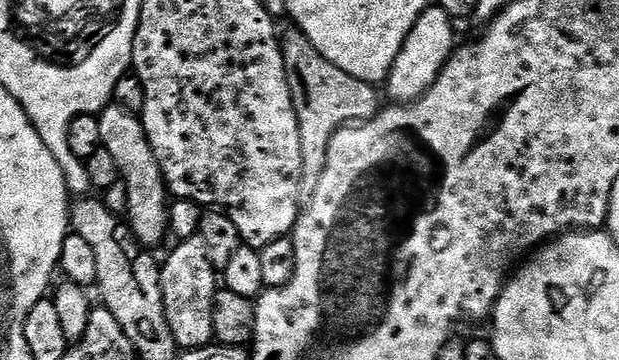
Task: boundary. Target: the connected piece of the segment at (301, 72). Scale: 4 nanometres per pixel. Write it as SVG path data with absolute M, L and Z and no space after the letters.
M291 31L281 38L284 67L288 75L288 87L292 91L292 103L296 107L296 119L300 127L300 155L302 156L302 183L312 187L320 179L326 166L326 152L332 135L351 123L361 123L378 114L379 90L366 81L340 71L336 63L328 63L303 33Z

